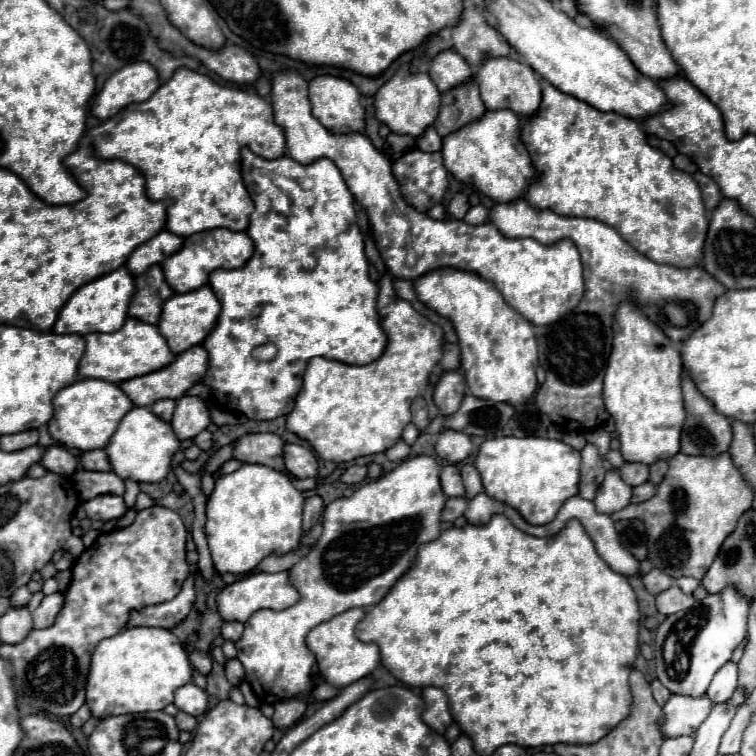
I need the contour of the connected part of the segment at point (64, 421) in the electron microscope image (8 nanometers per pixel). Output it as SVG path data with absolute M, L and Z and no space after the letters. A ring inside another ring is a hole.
M81 379L69 387L63 387L55 399L55 415L49 421L49 433L61 445L69 449L103 449L113 437L119 421L133 409L133 401L119 389L119 385L103 379Z

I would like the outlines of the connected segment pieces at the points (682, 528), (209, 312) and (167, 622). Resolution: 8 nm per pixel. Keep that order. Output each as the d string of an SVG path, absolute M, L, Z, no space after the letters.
M727 451L711 457L677 453L669 459L669 471L653 499L631 503L615 511L611 519L641 519L647 527L649 559L653 567L663 569L675 579L689 575L701 581L717 557L721 543L733 533L733 527L737 527L737 519L751 507L753 495L753 487L745 483Z
M205 285L197 291L191 291L191 293L183 293L183 295L175 293L173 299L165 301L161 321L159 321L159 331L161 331L161 335L165 335L169 349L175 355L179 355L181 351L187 351L189 347L201 345L205 341L205 337L213 331L213 327L217 323L219 311L221 311L221 303L209 285Z
M189 577L183 583L181 593L165 603L143 607L141 611L133 611L127 627L163 627L163 629L173 629L179 625L191 611L195 603L195 587L193 587L193 577Z

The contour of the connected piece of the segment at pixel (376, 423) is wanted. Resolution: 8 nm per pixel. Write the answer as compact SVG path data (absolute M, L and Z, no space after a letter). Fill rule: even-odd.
M383 277L379 287L381 291L377 299L377 311L381 317L381 327L389 337L385 353L367 365L347 365L325 357L313 357L303 375L303 389L295 401L295 407L287 415L287 429L309 441L325 461L353 461L363 455L387 451L393 443L397 443L401 439L403 427L411 421L413 399L429 385L431 369L443 355L443 329L433 325L427 317L419 315L409 301L399 299L391 287L389 277Z

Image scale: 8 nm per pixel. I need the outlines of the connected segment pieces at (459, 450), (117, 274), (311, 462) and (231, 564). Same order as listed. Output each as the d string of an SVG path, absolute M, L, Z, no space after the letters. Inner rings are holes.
M445 429L439 433L439 439L435 443L435 453L447 461L447 463L461 463L465 461L473 451L471 439L461 433L461 431L453 431L453 429Z
M119 267L117 271L103 275L101 279L95 279L93 283L87 283L85 287L77 289L71 295L71 299L65 303L65 307L59 311L53 331L55 333L79 333L79 335L87 335L91 331L105 331L105 333L119 331L127 319L127 307L131 303L133 293L135 293L133 275L129 275L127 267Z
M285 445L285 467L297 479L317 477L317 471L319 471L315 453L301 445Z
M245 463L235 473L223 475L207 499L205 535L217 573L251 573L263 557L271 553L289 553L301 539L305 497L293 487L285 473L265 465Z

